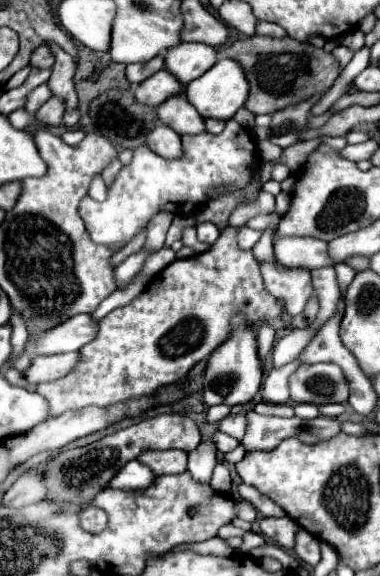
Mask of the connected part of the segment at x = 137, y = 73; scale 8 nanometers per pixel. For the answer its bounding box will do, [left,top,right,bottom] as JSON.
[127,56,165,86]

